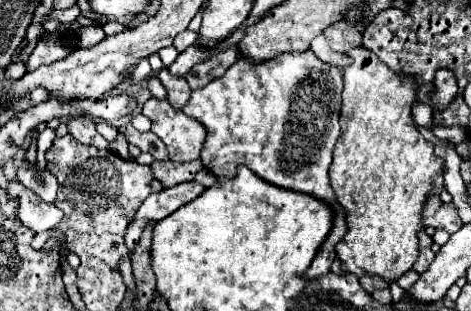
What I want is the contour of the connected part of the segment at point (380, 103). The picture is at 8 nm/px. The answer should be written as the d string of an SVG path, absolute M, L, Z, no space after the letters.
M365 47L349 49L353 63L343 71L343 107L341 107L341 135L335 143L333 163L329 167L331 187L339 205L345 209L347 233L335 245L335 255L341 261L343 273L353 273L357 277L377 275L387 283L397 281L405 275L417 255L417 231L421 225L421 211L425 205L425 195L441 193L443 189L443 161L433 155L433 145L427 143L421 133L415 129L411 117L411 105L415 103L417 83L409 75L395 75L373 51Z

